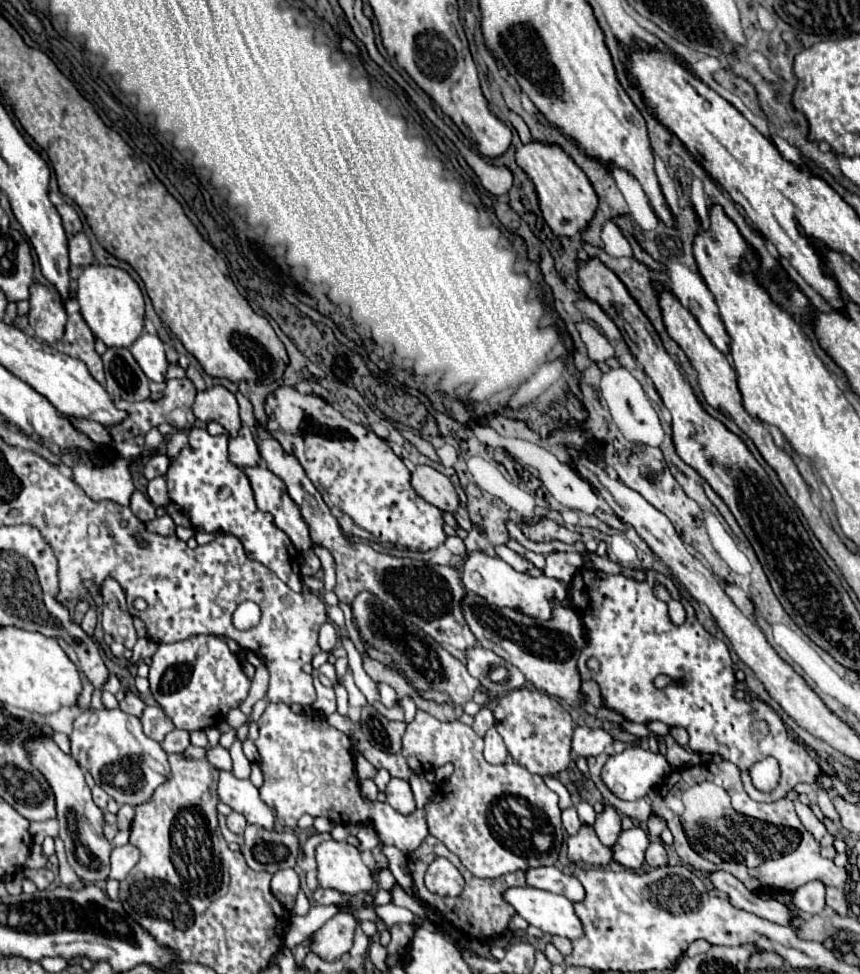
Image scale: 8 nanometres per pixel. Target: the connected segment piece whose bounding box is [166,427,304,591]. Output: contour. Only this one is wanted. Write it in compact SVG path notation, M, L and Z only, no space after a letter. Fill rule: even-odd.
M194 427L190 431L190 445L184 447L170 465L166 473L166 483L170 499L184 509L196 531L214 533L222 529L232 533L242 541L244 551L250 559L266 565L294 591L304 589L298 563L300 551L294 549L288 535L274 525L272 515L262 513L256 507L248 477L228 459L228 439L224 435L212 437L206 433L206 429Z

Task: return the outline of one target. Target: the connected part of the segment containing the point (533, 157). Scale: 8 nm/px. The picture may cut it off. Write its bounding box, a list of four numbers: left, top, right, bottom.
[516,141,598,237]

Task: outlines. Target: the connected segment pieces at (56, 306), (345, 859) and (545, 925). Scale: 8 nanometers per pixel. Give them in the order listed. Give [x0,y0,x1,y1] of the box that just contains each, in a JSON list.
[[28,283,66,345],[316,841,374,893],[502,885,582,939]]

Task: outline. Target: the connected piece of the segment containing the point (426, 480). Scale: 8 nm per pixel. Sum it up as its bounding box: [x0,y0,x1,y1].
[412,465,460,513]

